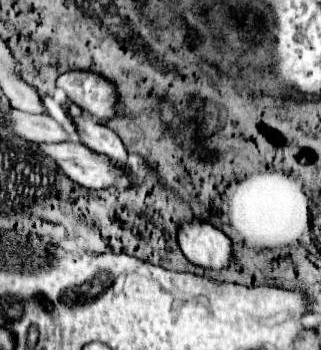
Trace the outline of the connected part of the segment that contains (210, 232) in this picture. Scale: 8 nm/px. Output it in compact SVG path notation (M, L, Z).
M182 224L178 234L180 248L192 264L204 270L222 270L232 266L232 242L228 236L224 236L222 230L214 228L212 224Z

